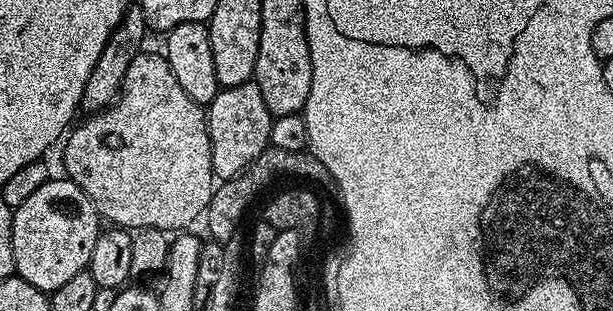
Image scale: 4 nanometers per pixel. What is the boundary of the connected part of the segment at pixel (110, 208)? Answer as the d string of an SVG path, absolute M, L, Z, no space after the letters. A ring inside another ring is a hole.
M142 54L133 59L131 66L127 66L125 83L115 106L86 115L84 119L64 137L64 175L85 191L110 225L126 230L185 230L188 224L202 219L215 187L207 112L202 105L187 98L183 86L179 86L175 74L171 74L171 66L164 55Z

